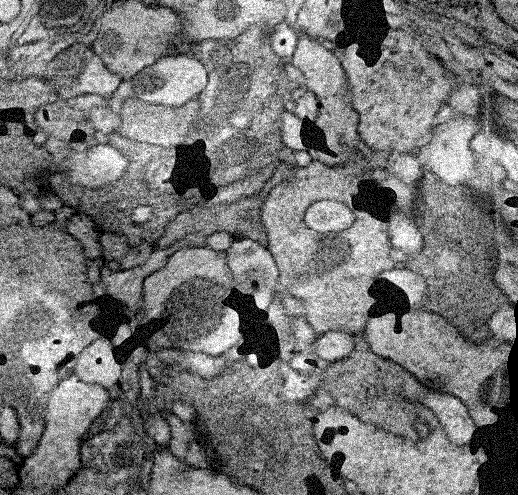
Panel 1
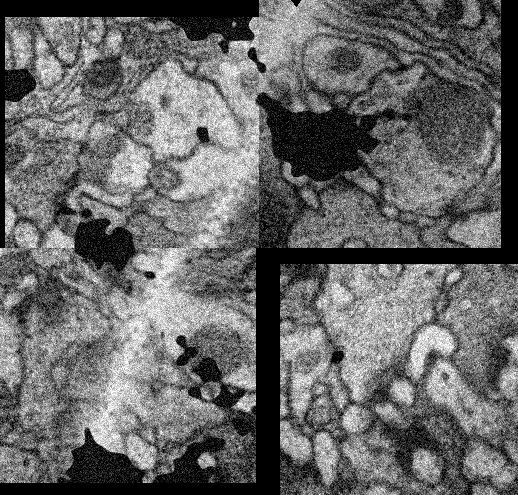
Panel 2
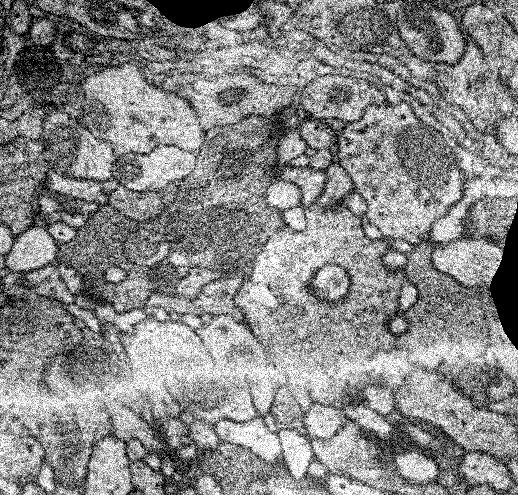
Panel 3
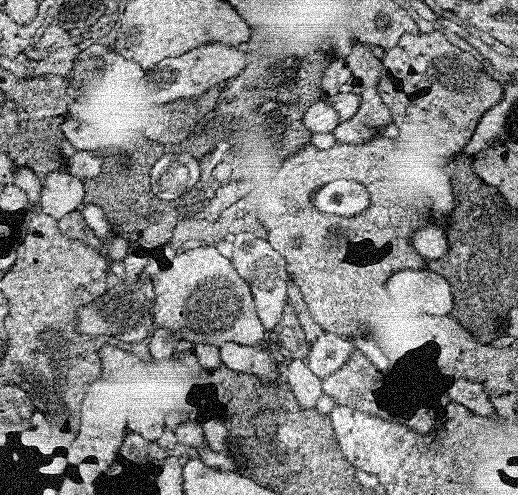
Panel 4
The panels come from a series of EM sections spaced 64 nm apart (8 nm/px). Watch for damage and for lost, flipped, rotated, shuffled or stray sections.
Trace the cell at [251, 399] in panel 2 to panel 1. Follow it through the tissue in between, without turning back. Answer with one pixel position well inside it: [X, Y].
[197, 362]

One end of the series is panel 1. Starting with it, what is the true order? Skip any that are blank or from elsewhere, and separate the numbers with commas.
1, 4, 3, 2

